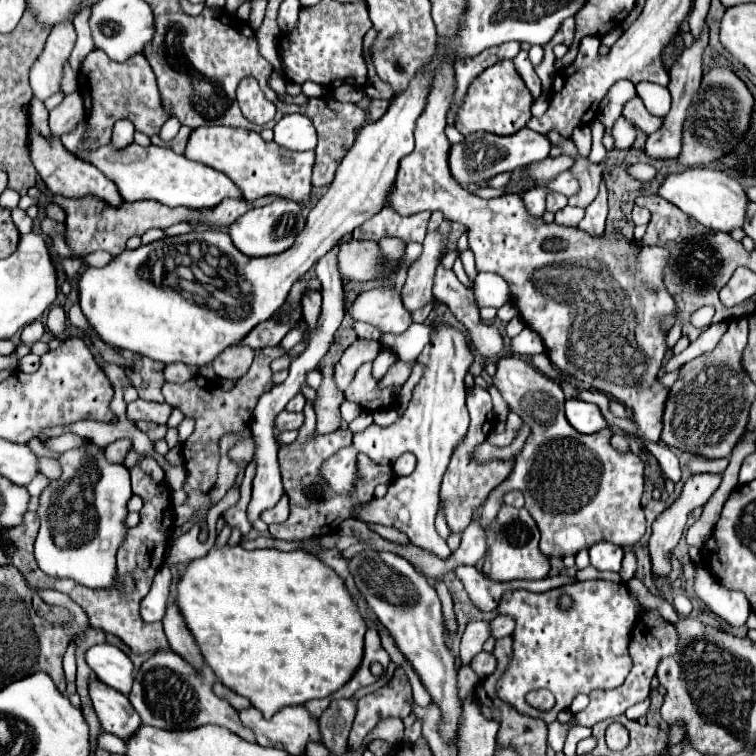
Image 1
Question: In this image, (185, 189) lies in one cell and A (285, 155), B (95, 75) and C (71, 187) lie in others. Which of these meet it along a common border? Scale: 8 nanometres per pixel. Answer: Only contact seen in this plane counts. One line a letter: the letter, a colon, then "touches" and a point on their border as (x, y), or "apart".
A: touches (219, 171)
B: touches (97, 148)
C: touches (107, 177)

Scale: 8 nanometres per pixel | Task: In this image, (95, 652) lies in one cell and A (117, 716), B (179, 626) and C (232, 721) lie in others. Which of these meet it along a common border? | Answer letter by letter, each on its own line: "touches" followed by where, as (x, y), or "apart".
A: touches (113, 688)
B: apart
C: touches (132, 684)

